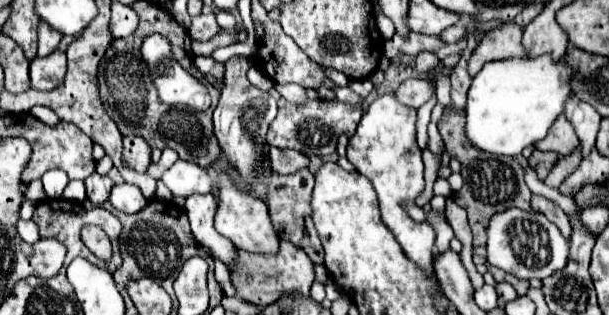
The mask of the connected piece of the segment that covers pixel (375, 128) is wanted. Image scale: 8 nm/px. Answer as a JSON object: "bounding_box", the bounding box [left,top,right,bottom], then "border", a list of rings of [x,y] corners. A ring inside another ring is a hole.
{"bounding_box":[348,94,436,282],"border":[[[386,94],[376,98],[368,110],[364,112],[356,134],[348,142],[348,160],[356,166],[356,170],[366,176],[380,202],[382,222],[392,230],[404,254],[428,276],[436,282],[434,274],[434,228],[428,222],[414,222],[404,210],[404,202],[416,202],[420,192],[424,190],[424,164],[422,152],[416,144],[416,110],[410,106],[402,106],[396,94]]]}

